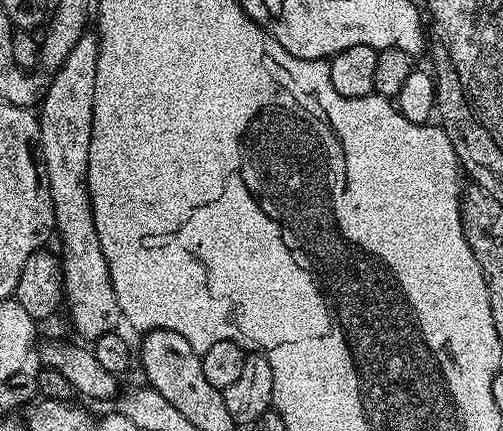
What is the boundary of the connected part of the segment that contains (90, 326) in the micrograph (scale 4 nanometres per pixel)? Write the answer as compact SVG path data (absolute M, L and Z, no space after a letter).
M89 31L70 47L66 63L51 74L42 100L38 105L40 140L38 160L50 187L54 203L55 232L60 237L58 256L64 267L64 295L66 313L85 342L94 343L102 335L121 328L122 318L114 283L110 283L110 267L98 243L94 227L94 211L88 194L88 164L90 163L90 135L94 123L94 71L98 71L100 39Z

